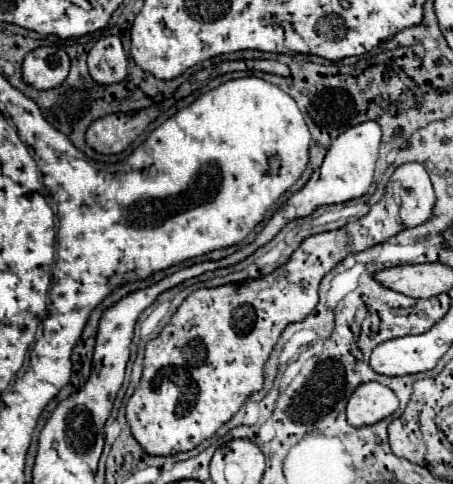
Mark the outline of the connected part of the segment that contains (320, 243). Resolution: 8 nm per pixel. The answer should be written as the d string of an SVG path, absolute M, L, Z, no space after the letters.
M417 162L401 164L391 176L385 196L375 206L371 206L363 218L353 220L343 228L305 238L283 266L267 276L261 276L259 282L223 284L217 288L201 288L189 294L161 334L147 344L141 386L135 388L127 402L127 422L143 450L155 456L169 456L191 450L203 440L211 438L219 426L237 414L249 394L261 390L265 360L269 358L285 326L291 322L301 322L317 306L317 288L321 278L345 256L381 244L403 228L423 224L431 218L433 204L435 194L427 170Z

